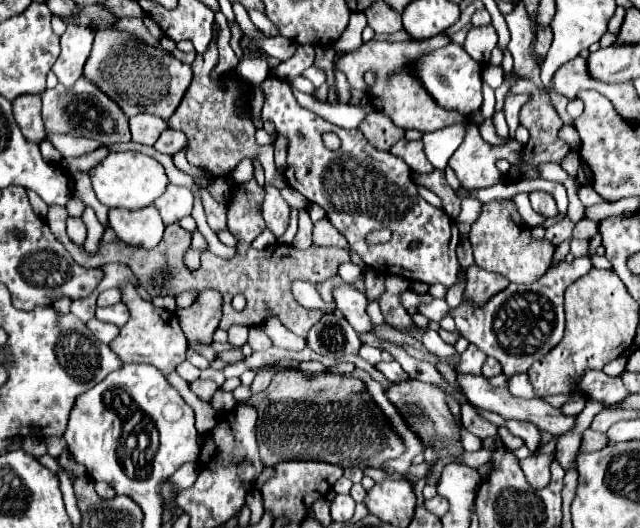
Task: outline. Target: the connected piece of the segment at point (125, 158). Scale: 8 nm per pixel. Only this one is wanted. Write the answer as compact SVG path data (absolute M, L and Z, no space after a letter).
M141 152L109 154L97 168L89 172L89 176L99 202L107 208L145 208L153 204L153 200L157 200L169 184L163 164Z

